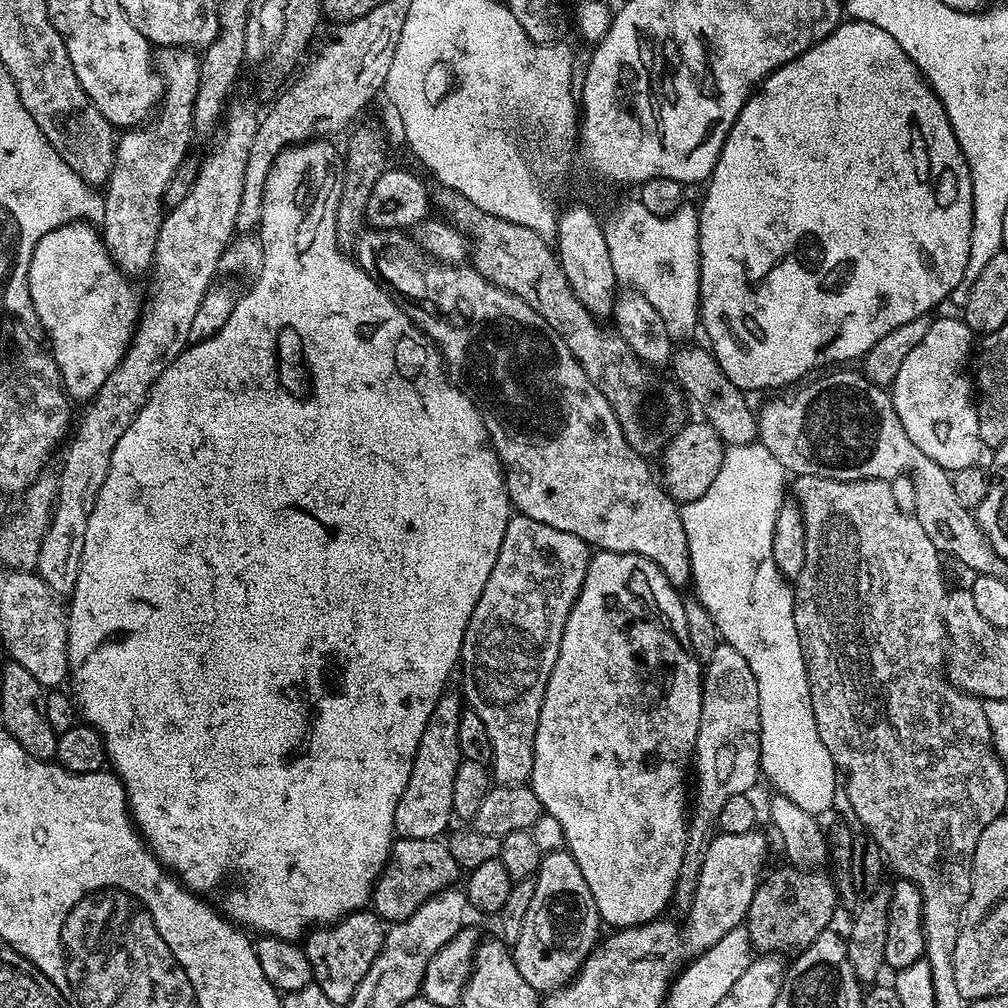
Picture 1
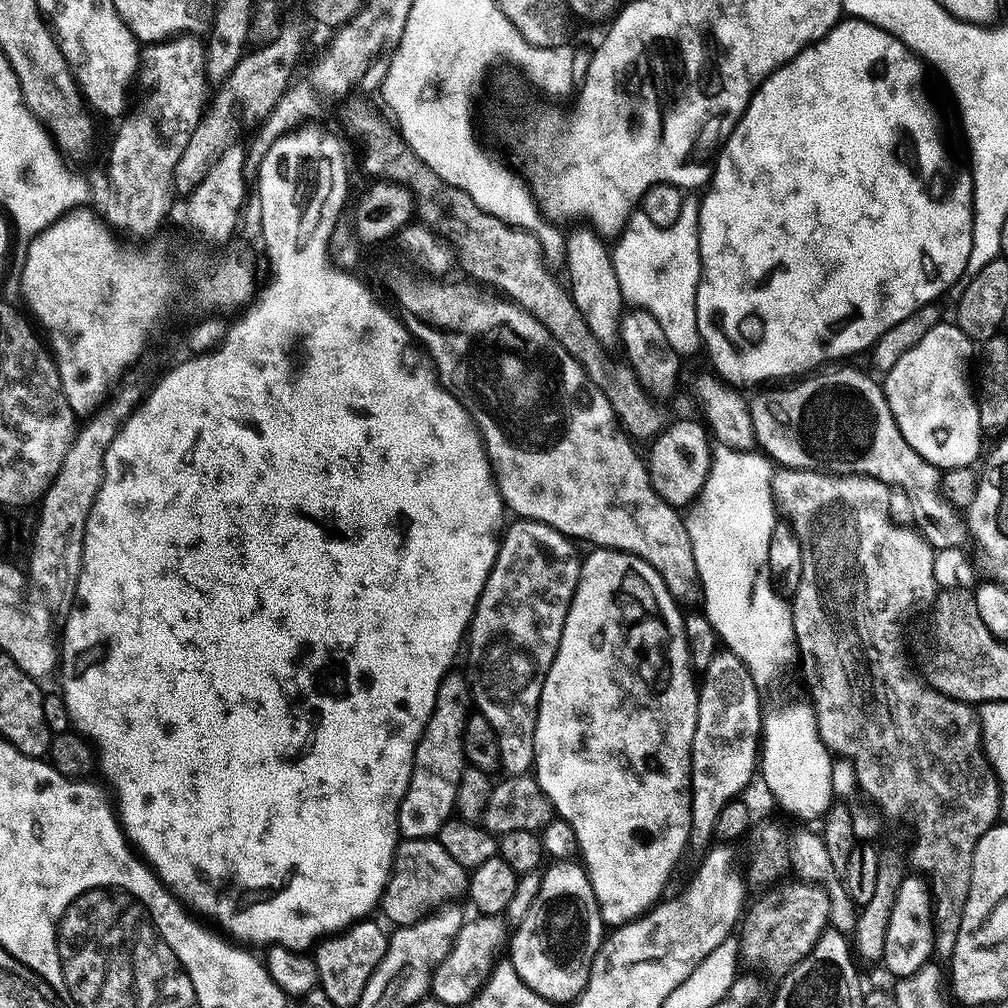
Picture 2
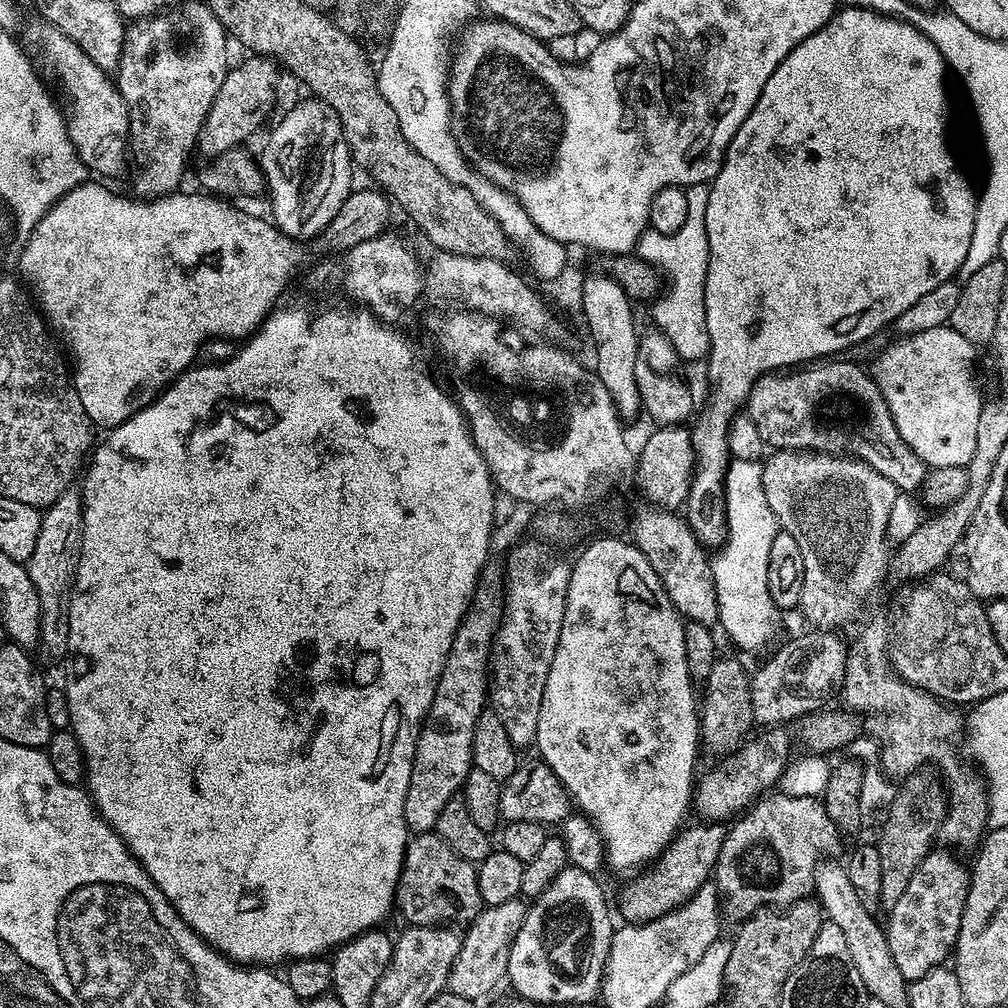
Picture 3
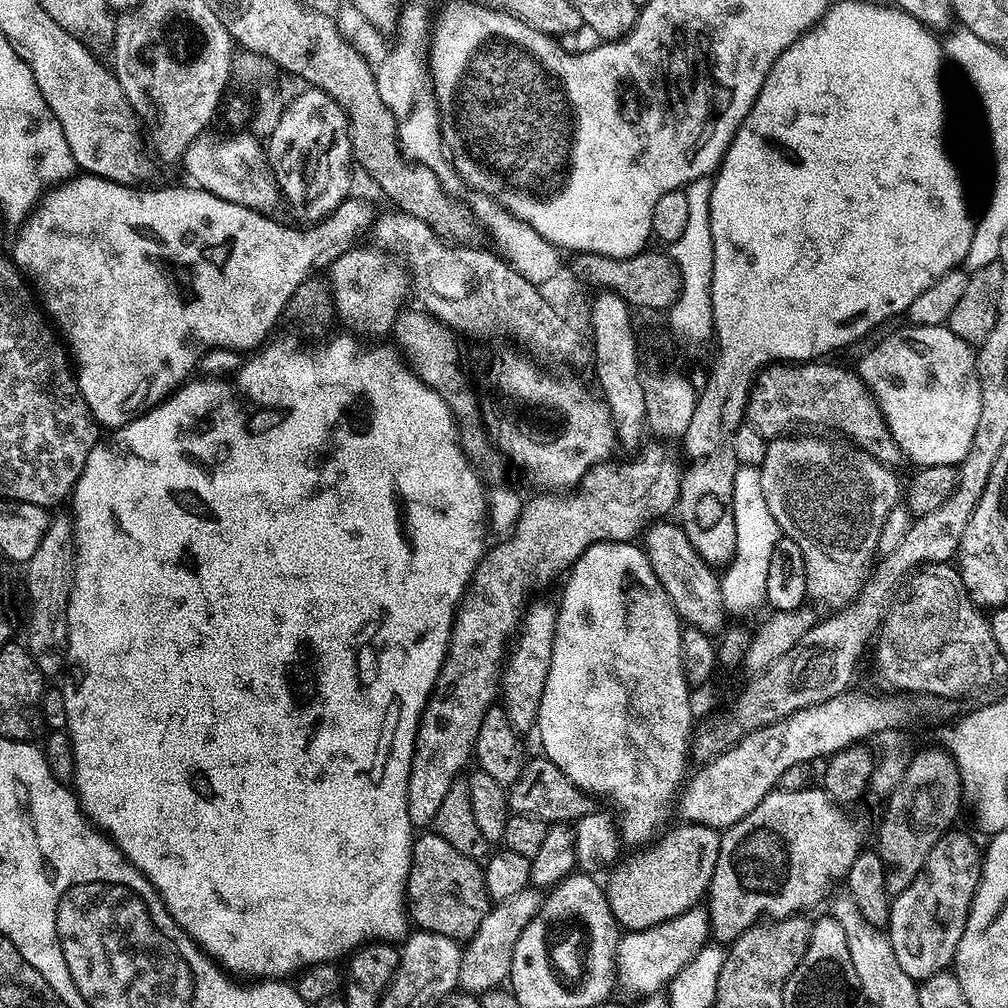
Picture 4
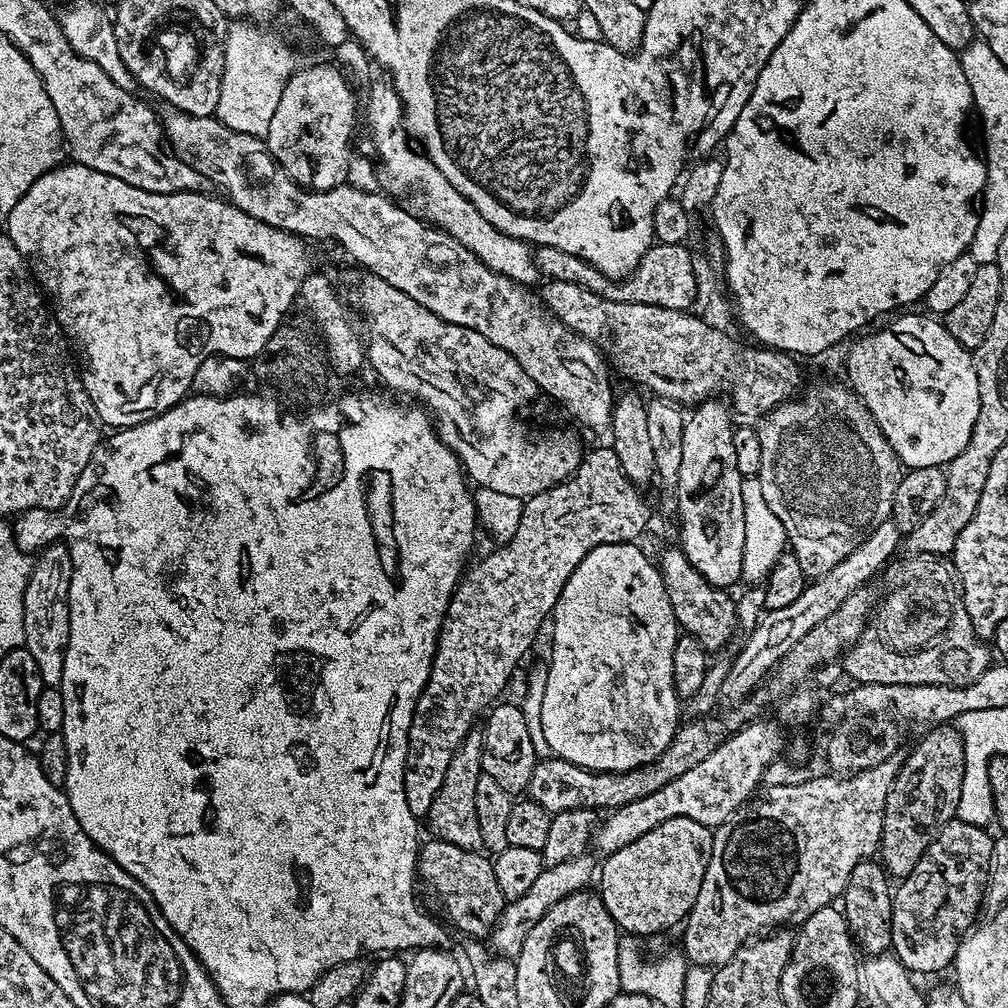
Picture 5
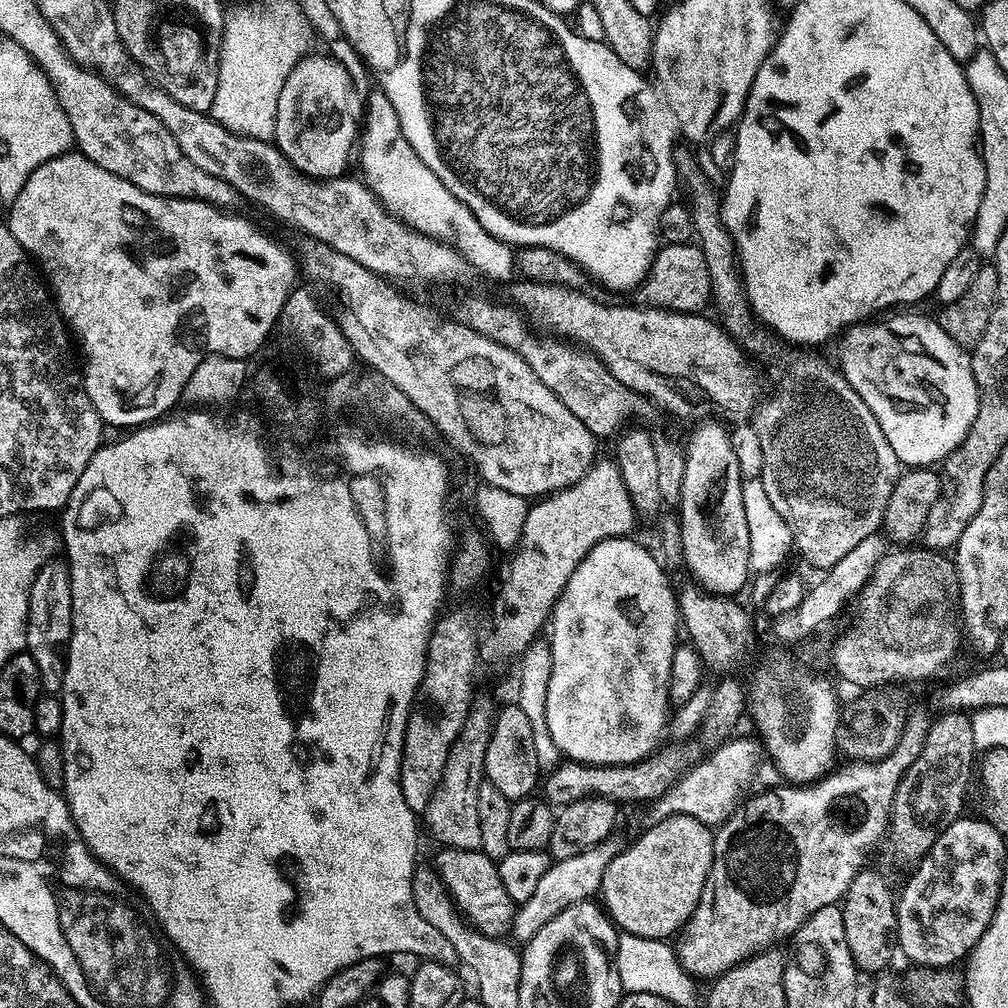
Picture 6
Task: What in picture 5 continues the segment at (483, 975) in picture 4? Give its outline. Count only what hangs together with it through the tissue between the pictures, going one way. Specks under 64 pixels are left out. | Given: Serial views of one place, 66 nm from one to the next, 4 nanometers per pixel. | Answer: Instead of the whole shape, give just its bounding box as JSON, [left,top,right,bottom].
[490,854,596,958]

